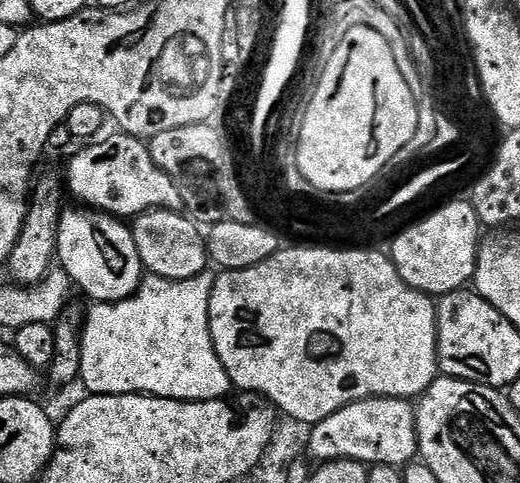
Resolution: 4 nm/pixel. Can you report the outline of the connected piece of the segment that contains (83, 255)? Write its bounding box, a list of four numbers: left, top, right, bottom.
[56,208,144,303]

